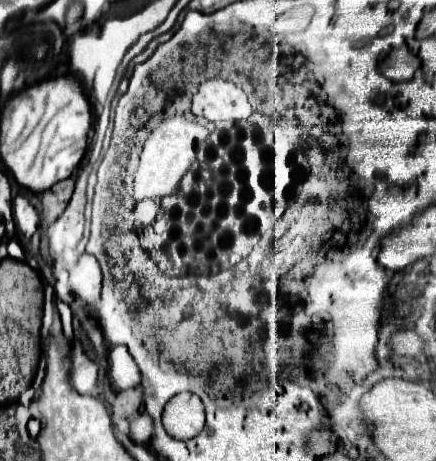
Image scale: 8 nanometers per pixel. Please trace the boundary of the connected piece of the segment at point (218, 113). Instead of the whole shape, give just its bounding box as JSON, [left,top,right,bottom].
[192,80,252,122]

